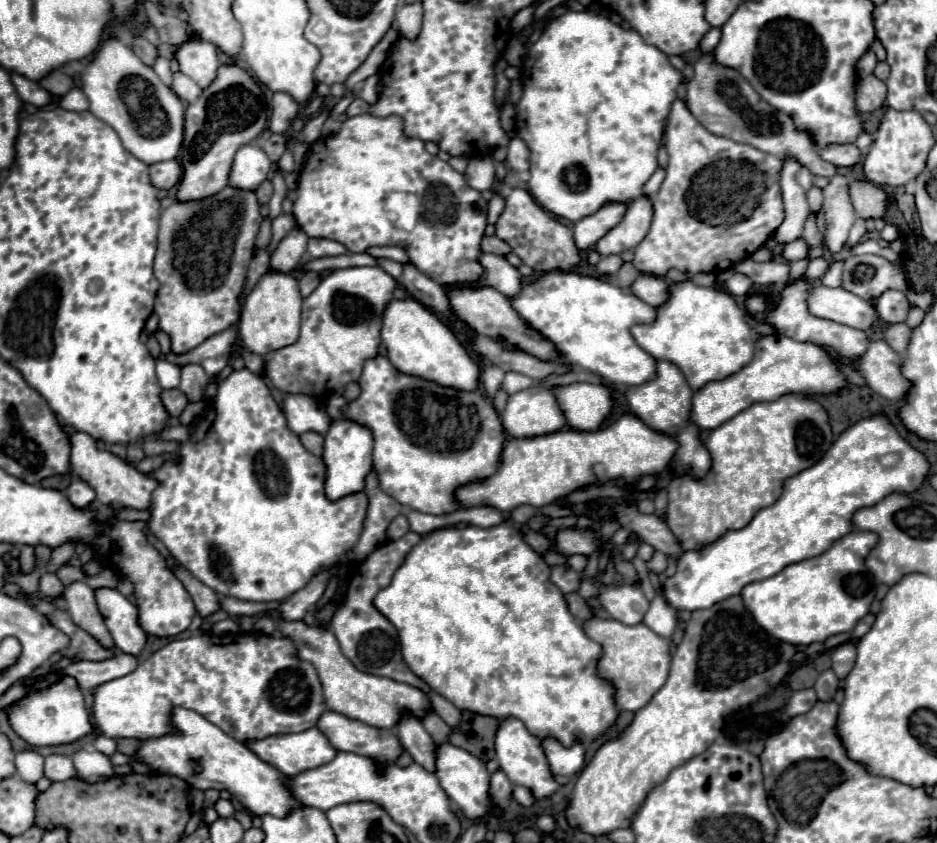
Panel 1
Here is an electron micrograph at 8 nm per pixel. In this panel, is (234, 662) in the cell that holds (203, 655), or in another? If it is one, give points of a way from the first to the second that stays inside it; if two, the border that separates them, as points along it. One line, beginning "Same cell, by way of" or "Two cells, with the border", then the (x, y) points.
Same cell, by way of (223, 651)

